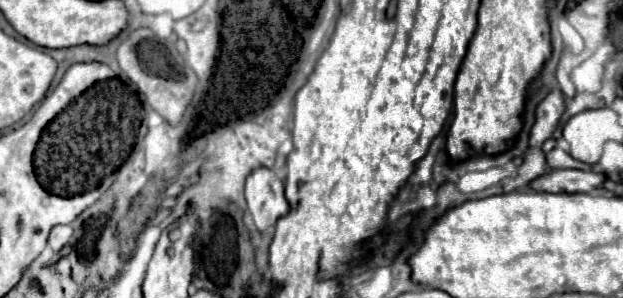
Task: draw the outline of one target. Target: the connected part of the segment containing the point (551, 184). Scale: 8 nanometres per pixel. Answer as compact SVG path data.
M549 170L539 182L533 182L533 190L545 190L545 192L567 192L567 194L579 194L579 192L591 192L599 188L607 176L603 172L583 172L583 170Z

